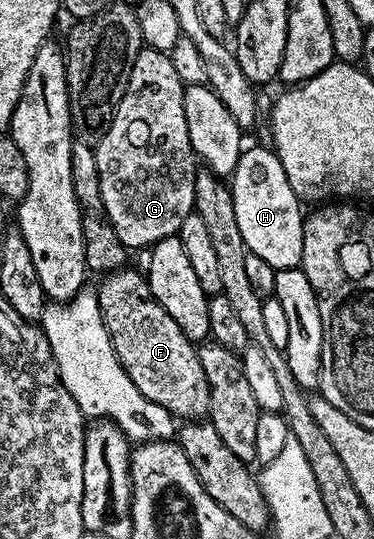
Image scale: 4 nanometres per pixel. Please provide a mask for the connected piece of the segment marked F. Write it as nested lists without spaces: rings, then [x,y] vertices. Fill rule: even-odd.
[[[130,268],[105,274],[101,278],[102,286],[96,289],[104,327],[112,339],[118,361],[128,379],[136,383],[140,395],[152,403],[160,403],[160,407],[167,409],[175,419],[197,422],[209,414],[210,392],[195,342],[190,341],[184,331],[176,327],[172,315],[160,307],[152,295],[149,280]]]

